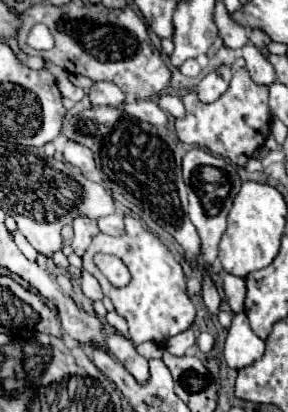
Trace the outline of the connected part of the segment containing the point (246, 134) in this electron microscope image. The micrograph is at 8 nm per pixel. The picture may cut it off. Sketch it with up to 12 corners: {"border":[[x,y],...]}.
{"border":[[245,68],[213,104],[183,94],[185,144],[245,166],[271,132],[269,88]]}

